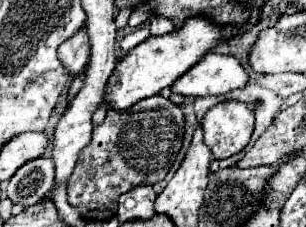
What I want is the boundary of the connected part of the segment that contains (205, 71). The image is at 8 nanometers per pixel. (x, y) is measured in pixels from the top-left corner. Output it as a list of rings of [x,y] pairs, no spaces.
[[[207,52],[191,70],[187,70],[171,88],[183,96],[215,96],[243,88],[249,74],[241,62],[229,54]]]

